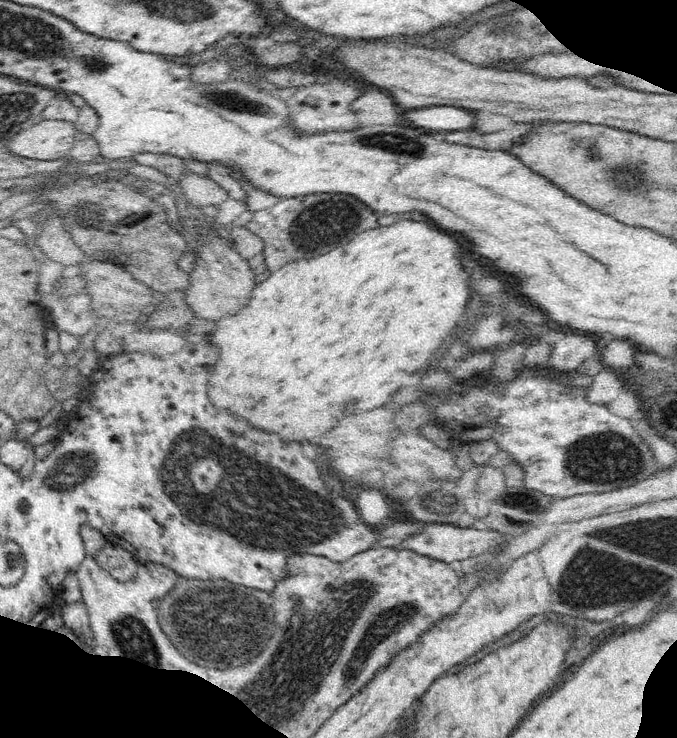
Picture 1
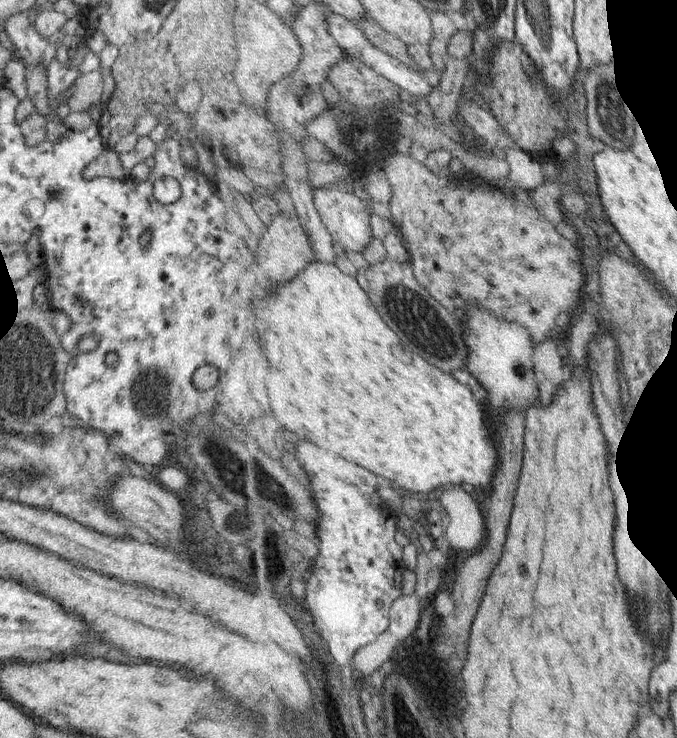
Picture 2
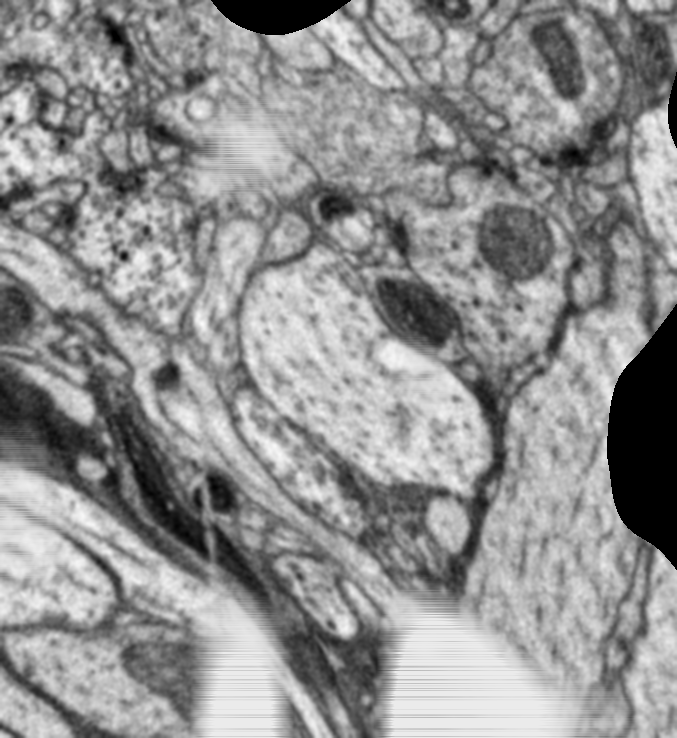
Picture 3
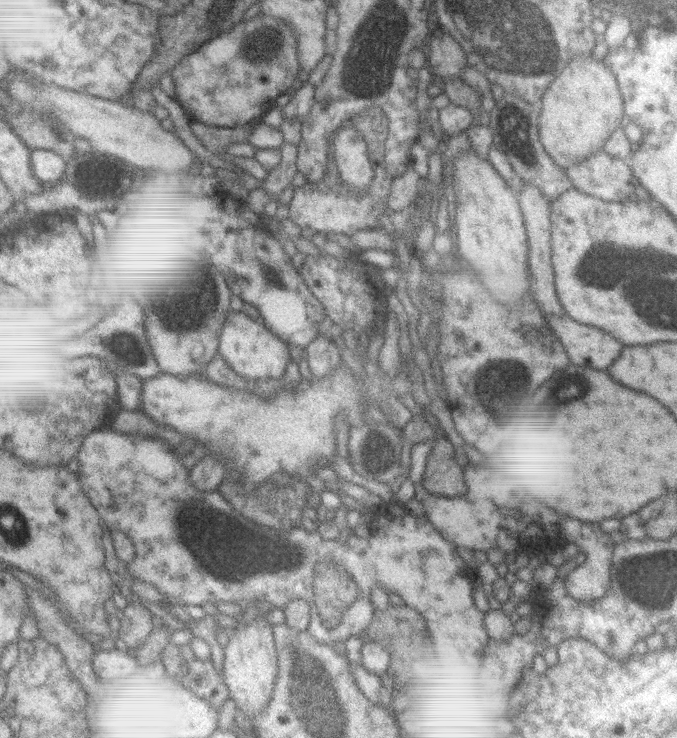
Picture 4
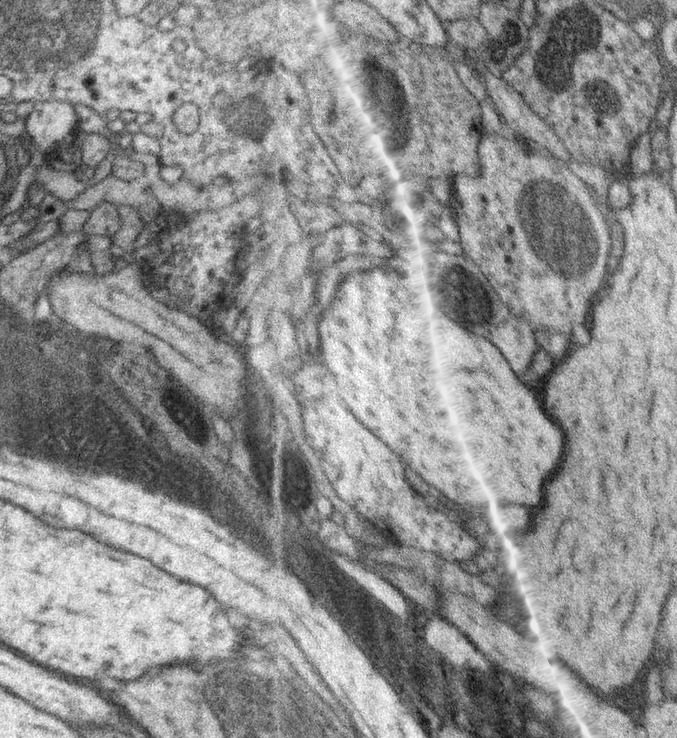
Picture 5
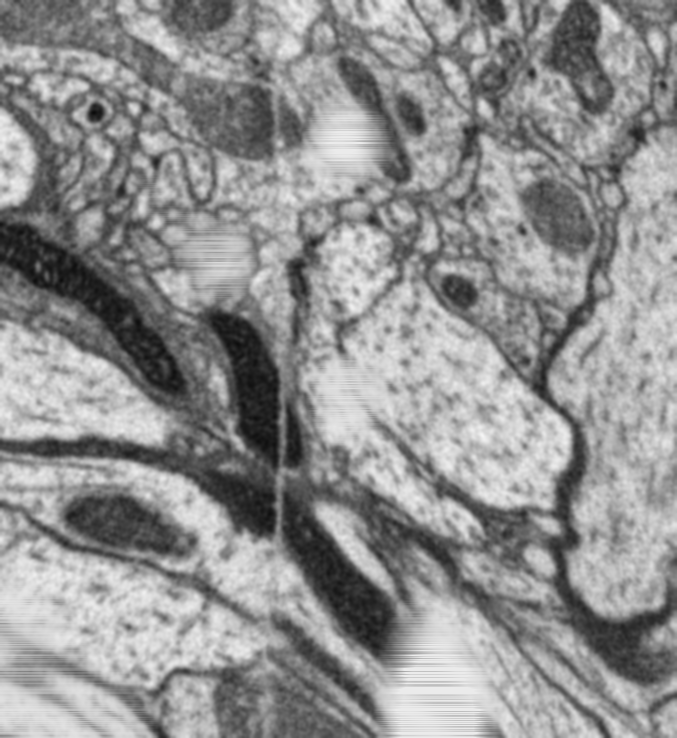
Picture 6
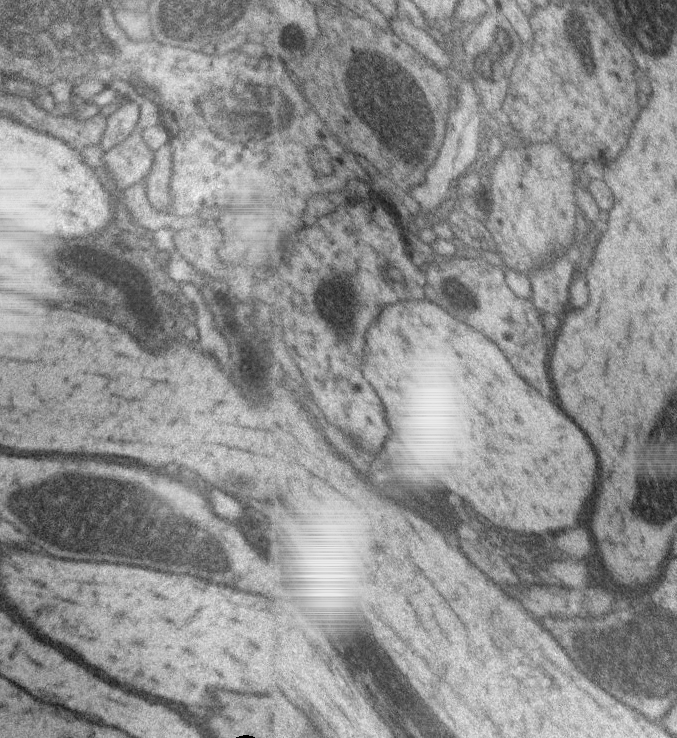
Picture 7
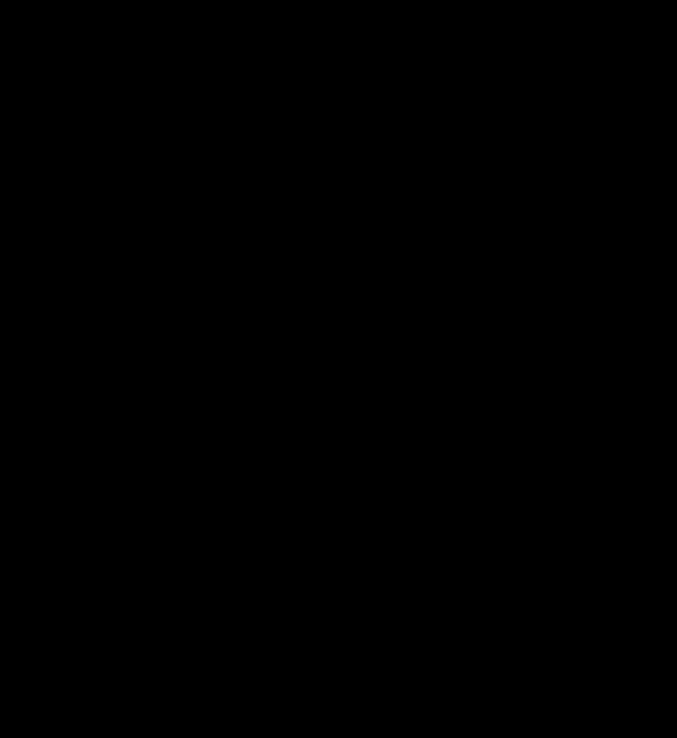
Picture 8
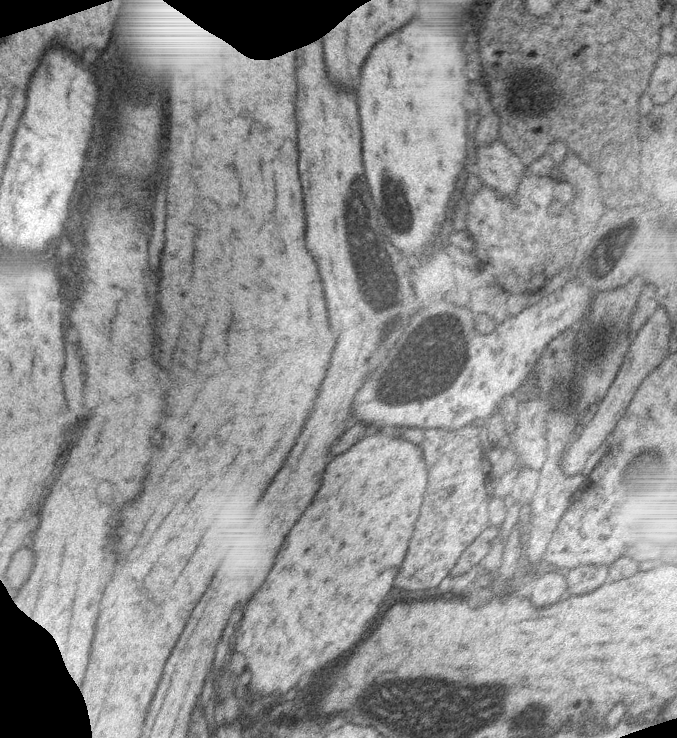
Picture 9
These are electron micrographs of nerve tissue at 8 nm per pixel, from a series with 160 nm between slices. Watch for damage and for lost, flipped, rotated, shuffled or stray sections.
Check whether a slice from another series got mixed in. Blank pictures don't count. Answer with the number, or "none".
4

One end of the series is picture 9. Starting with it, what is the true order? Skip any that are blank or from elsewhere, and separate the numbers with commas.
9, 7, 6, 5, 3, 2, 1

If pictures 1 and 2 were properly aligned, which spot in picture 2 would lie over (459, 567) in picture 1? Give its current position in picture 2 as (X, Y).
(165, 573)

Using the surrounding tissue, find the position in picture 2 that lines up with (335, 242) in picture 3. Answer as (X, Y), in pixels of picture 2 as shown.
(342, 250)

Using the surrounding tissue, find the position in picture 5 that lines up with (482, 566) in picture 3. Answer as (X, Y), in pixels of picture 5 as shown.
(534, 556)

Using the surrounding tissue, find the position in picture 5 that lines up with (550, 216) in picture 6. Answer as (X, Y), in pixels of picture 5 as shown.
(546, 213)

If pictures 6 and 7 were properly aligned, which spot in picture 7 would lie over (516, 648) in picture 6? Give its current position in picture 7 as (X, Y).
(500, 653)

